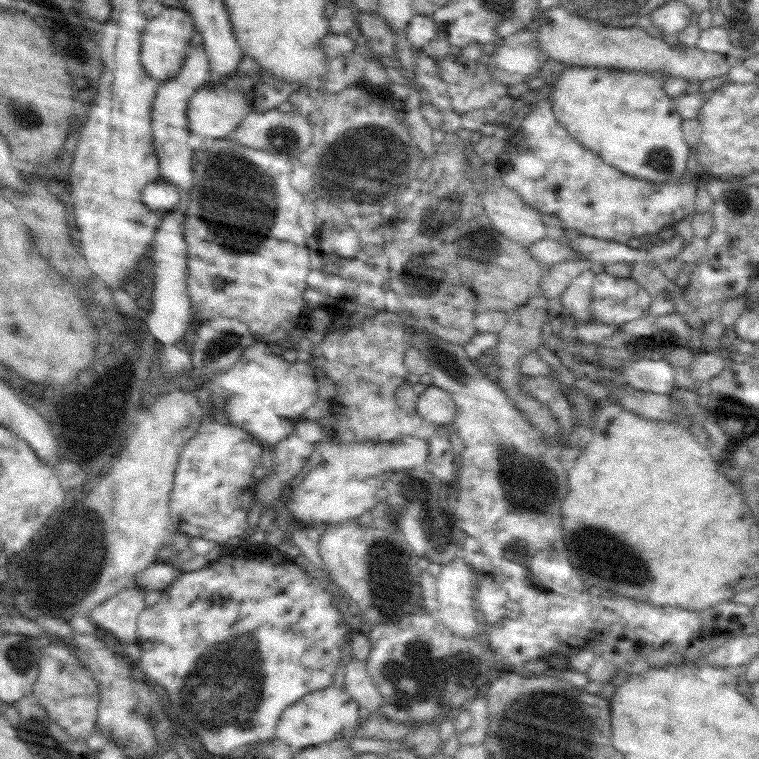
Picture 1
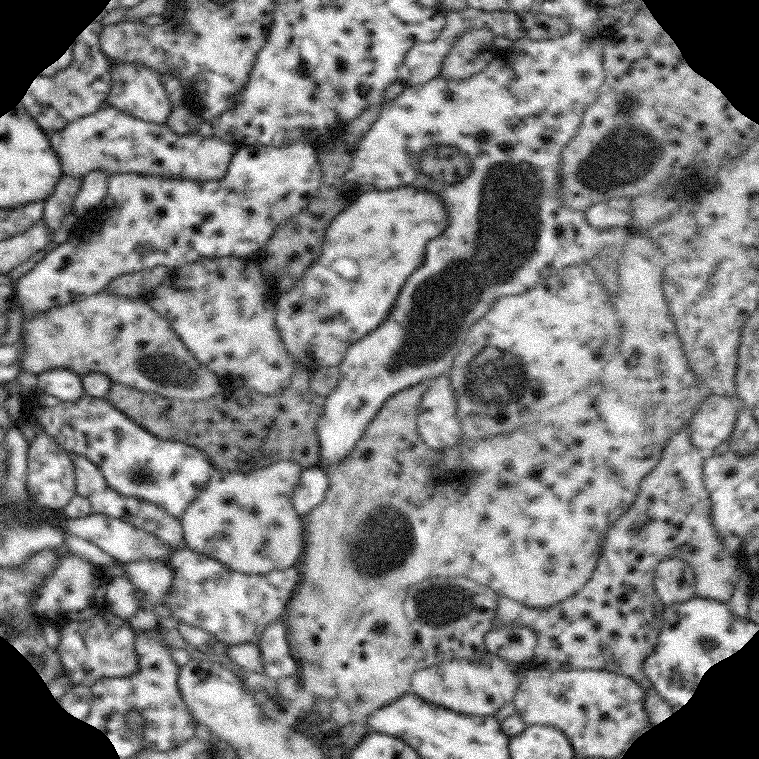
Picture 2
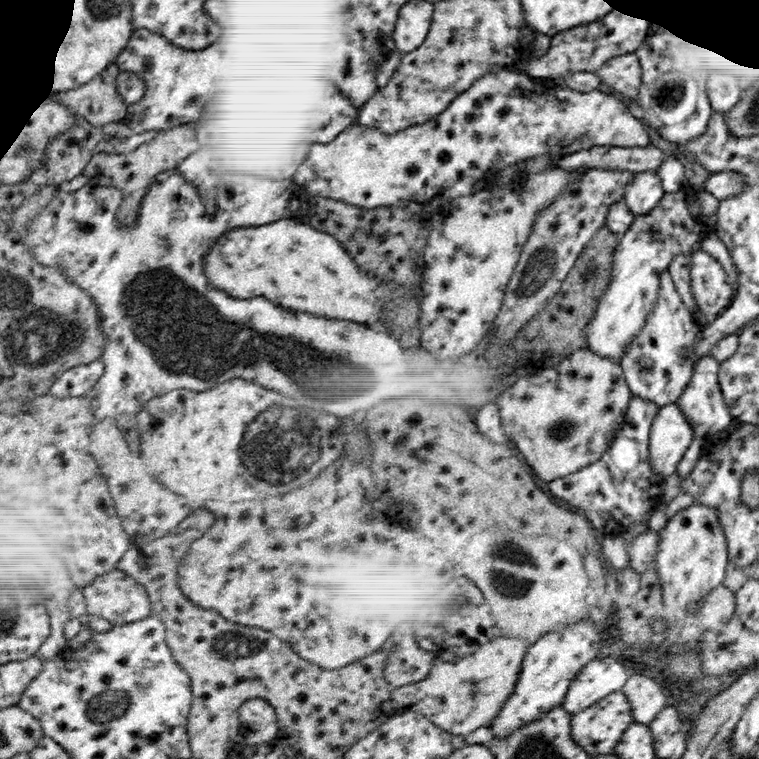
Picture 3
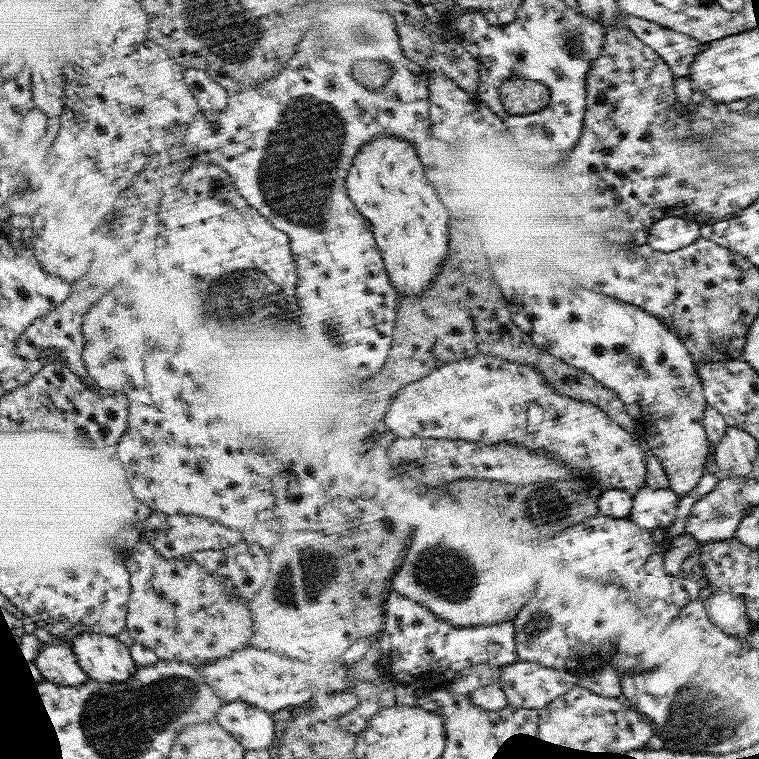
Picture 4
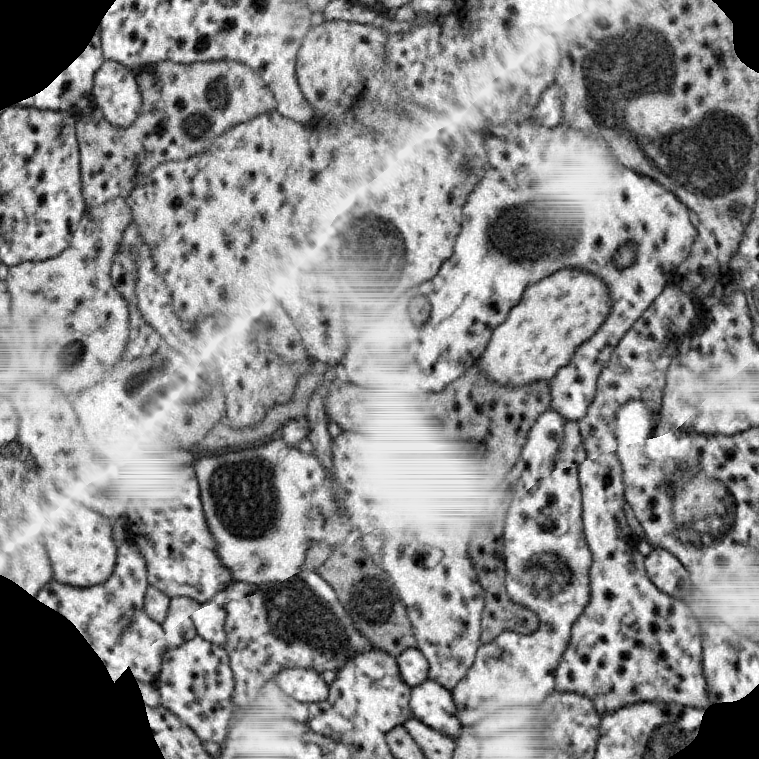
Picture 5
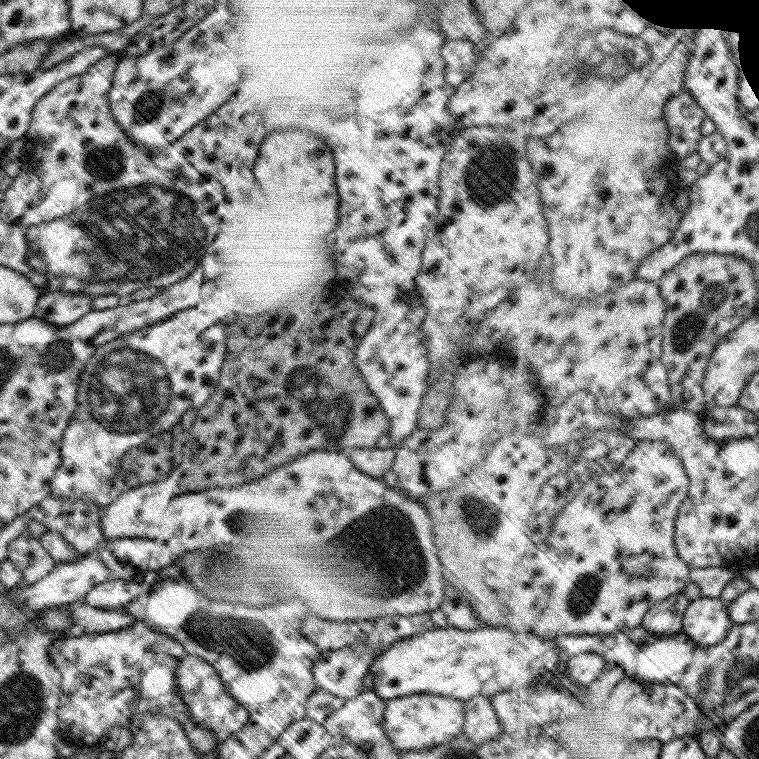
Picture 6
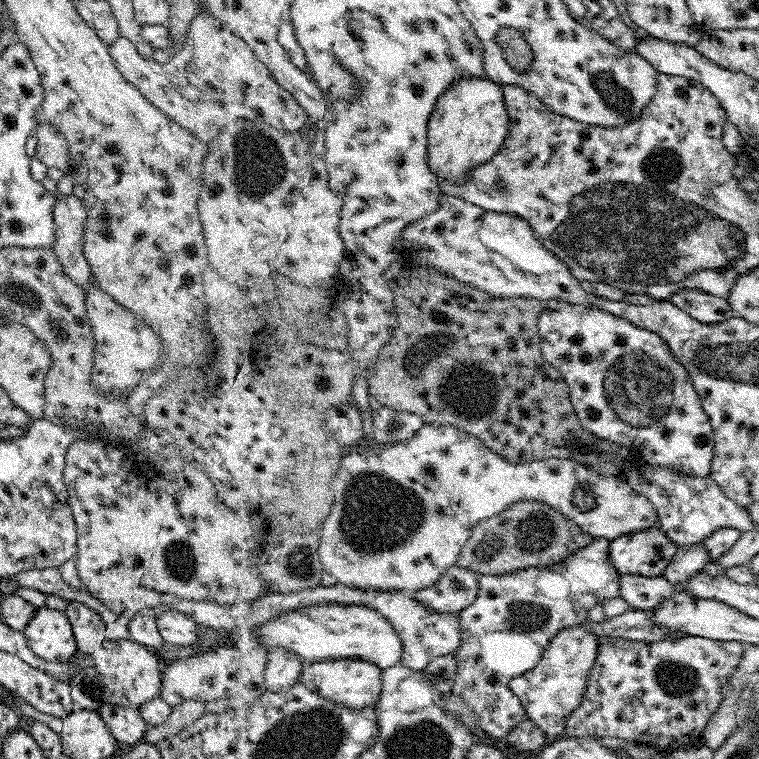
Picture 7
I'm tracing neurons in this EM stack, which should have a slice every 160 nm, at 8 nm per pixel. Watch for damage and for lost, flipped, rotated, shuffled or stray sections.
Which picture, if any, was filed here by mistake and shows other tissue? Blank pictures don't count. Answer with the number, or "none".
1

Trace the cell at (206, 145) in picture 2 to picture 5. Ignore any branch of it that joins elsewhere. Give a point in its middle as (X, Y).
(658, 659)

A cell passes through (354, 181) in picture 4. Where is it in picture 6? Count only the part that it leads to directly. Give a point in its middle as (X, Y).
(292, 168)

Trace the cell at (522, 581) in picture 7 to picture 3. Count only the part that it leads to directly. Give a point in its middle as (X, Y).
(657, 365)

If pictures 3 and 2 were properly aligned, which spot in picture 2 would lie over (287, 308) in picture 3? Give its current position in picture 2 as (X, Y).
(414, 268)

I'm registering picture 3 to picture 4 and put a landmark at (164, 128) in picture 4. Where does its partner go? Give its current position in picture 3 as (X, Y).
(81, 435)

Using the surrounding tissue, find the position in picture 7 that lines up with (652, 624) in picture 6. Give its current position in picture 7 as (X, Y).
(97, 627)

